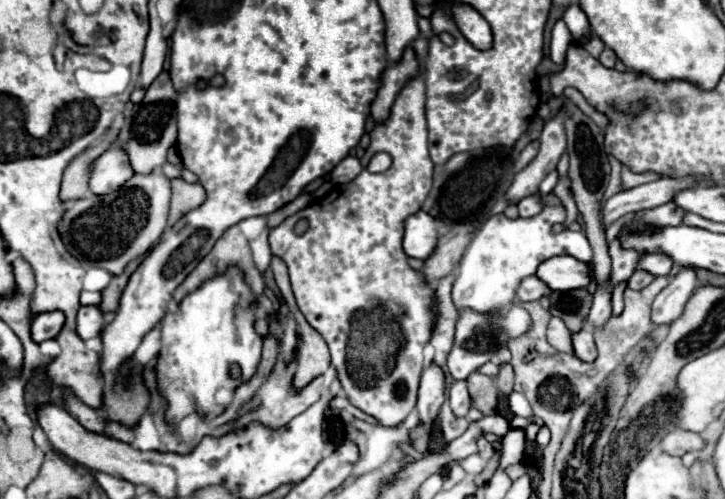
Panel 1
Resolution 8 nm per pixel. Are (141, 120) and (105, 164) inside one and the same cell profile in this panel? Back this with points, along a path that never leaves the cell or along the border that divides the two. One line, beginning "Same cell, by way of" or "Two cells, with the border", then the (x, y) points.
Two cells, with the border (114, 146), (125, 151), (129, 164), (131, 165), (131, 168), (133, 169), (134, 173)

